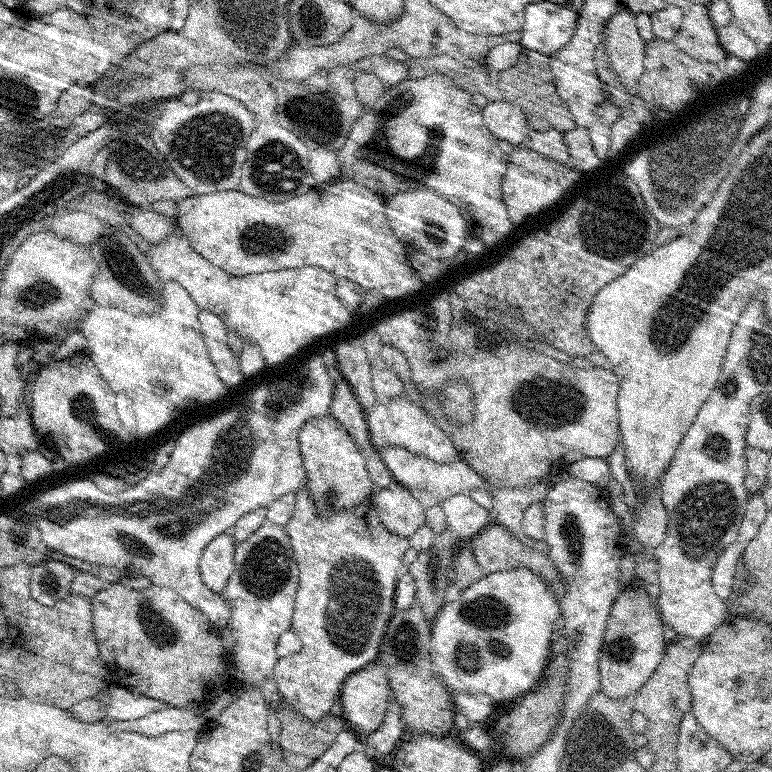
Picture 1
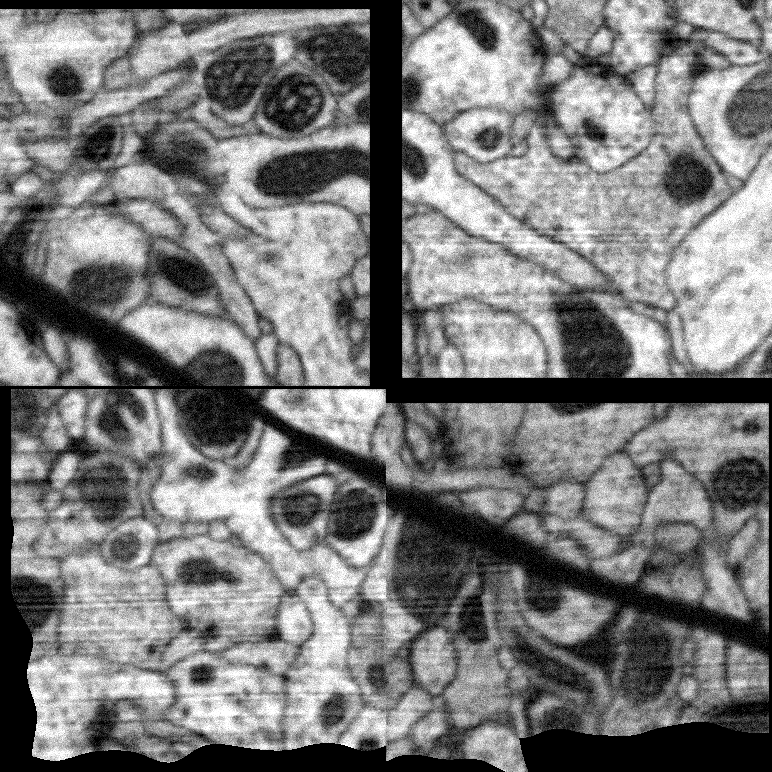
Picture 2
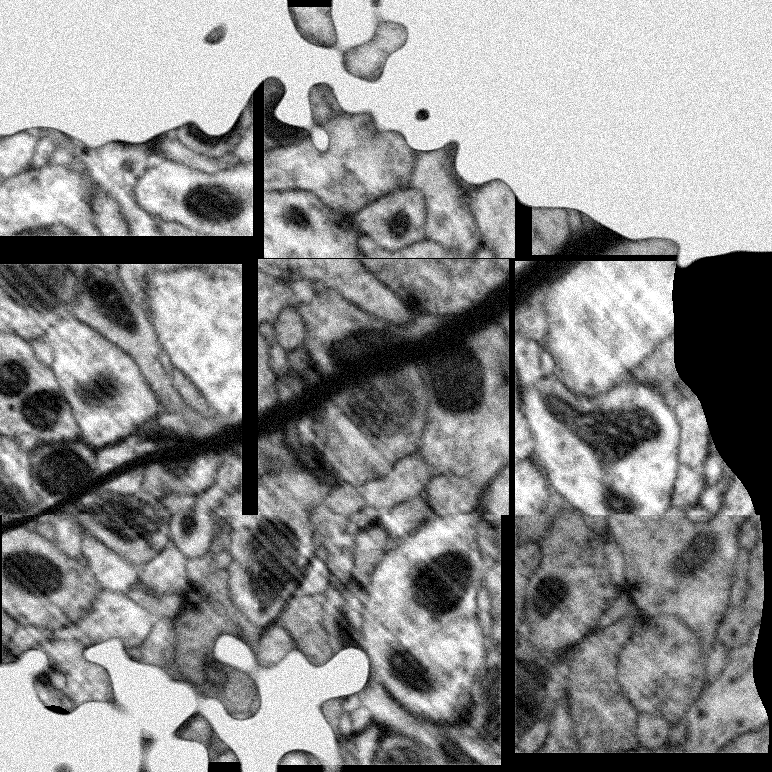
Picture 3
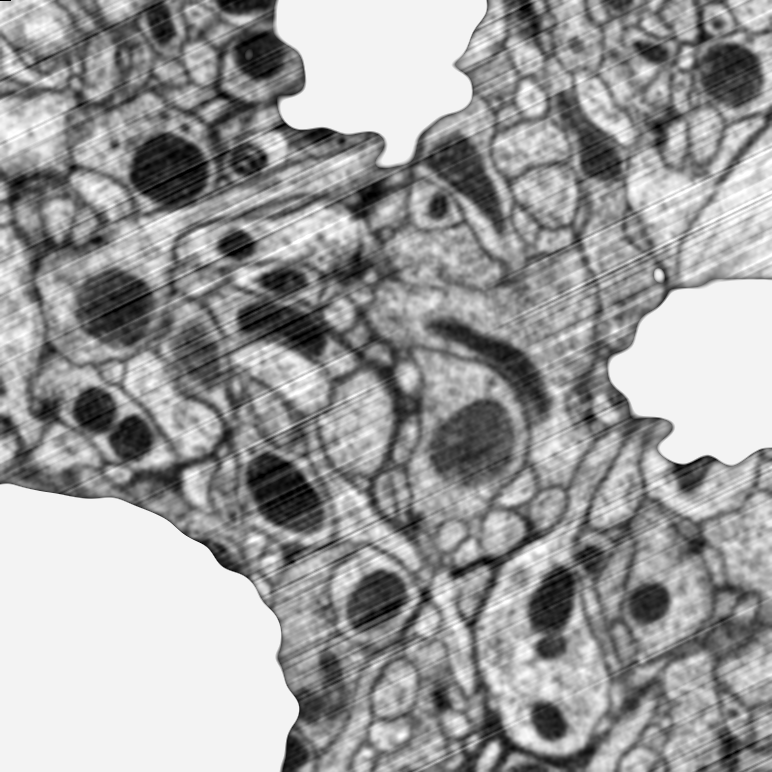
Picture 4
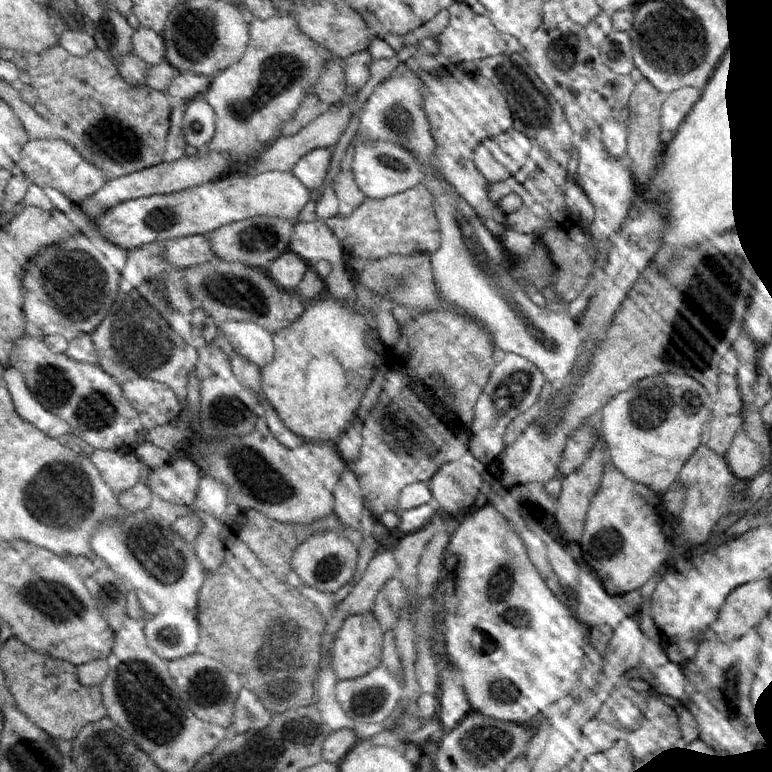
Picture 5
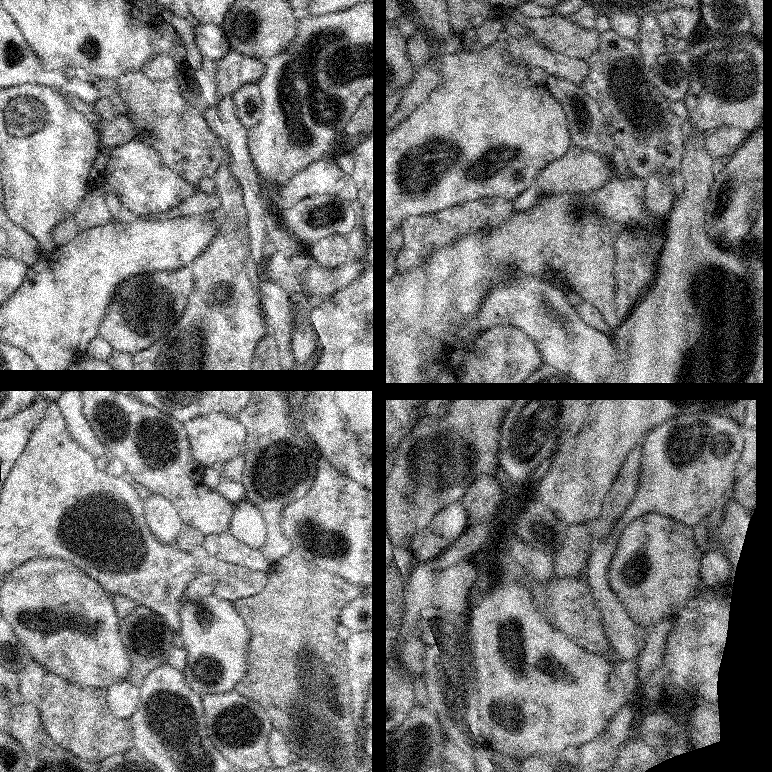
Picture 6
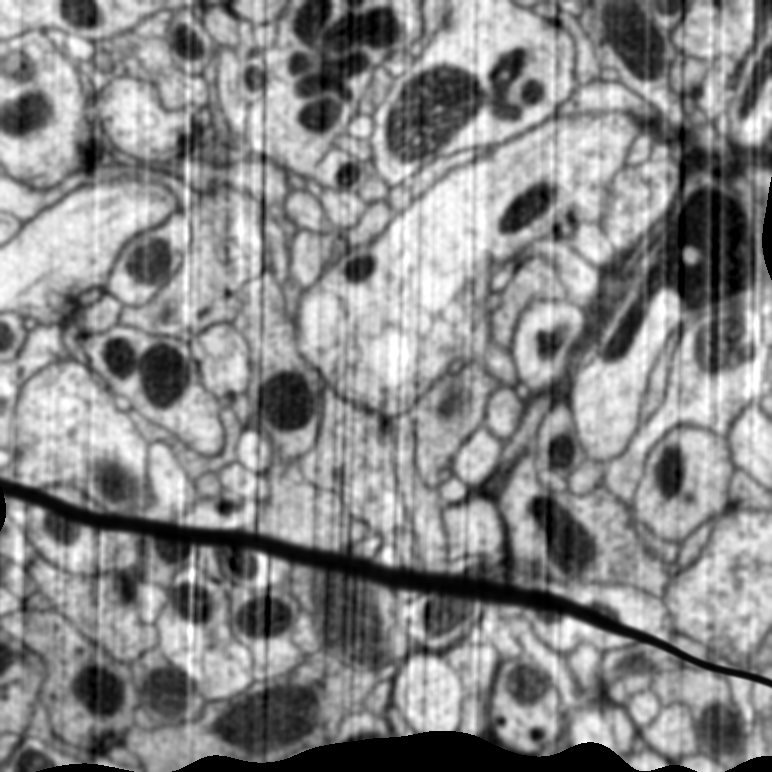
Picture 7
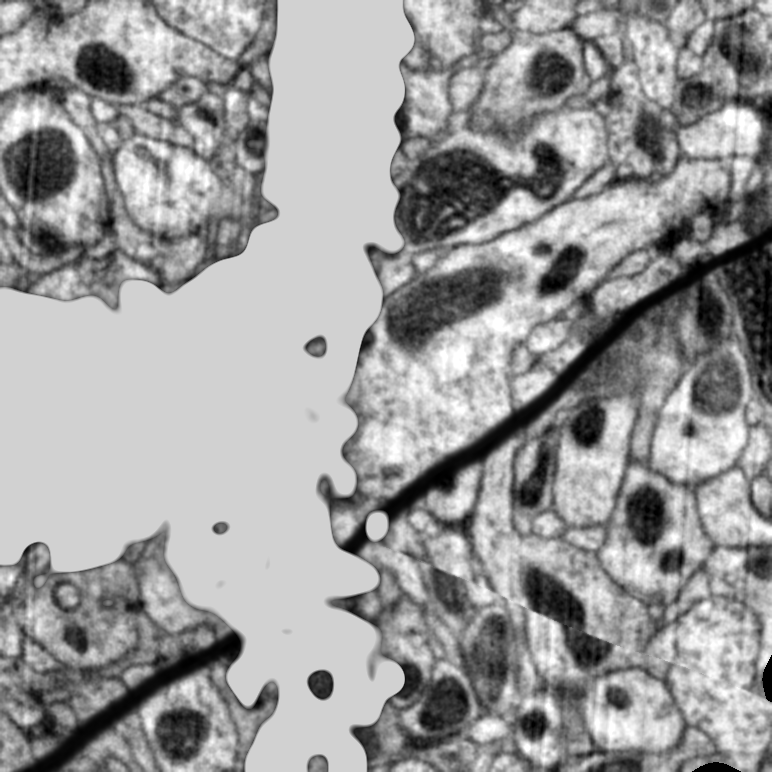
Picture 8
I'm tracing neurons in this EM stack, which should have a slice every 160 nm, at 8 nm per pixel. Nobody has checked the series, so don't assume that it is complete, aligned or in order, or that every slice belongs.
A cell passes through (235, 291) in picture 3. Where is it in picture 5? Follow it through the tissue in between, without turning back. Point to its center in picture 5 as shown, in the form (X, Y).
(253, 341)

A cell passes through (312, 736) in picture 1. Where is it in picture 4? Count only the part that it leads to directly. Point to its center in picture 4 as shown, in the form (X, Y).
(312, 677)

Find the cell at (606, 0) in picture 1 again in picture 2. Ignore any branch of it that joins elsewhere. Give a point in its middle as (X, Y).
(641, 24)

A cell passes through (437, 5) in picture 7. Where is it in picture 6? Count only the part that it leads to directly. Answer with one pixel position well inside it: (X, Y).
(427, 80)

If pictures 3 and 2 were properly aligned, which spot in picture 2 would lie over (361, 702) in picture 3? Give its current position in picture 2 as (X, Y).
(512, 660)

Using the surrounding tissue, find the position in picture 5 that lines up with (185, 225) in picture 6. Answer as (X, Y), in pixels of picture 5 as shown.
(125, 212)

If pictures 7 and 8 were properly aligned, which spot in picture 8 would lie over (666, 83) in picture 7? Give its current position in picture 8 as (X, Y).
(679, 180)

